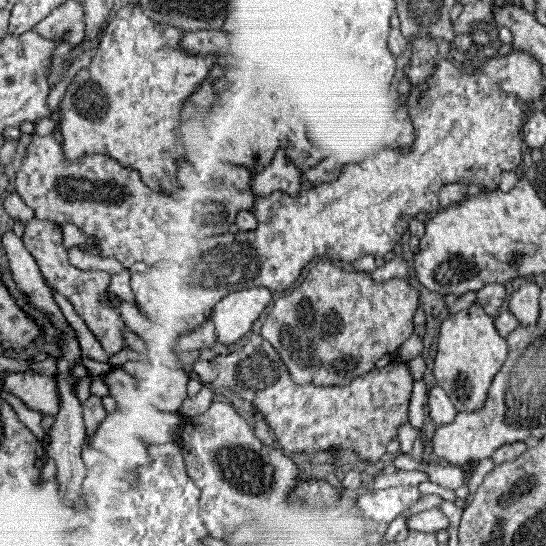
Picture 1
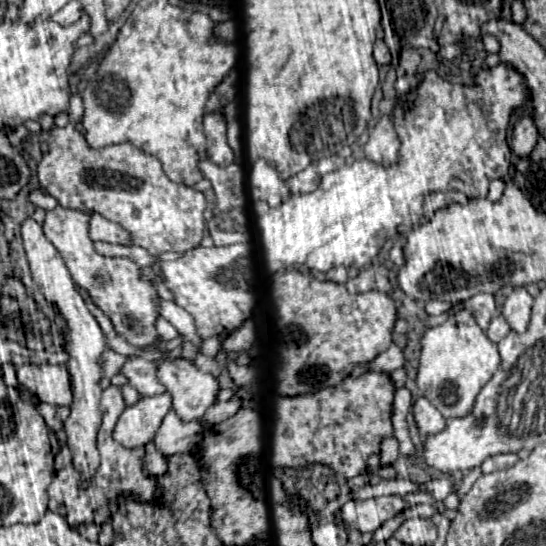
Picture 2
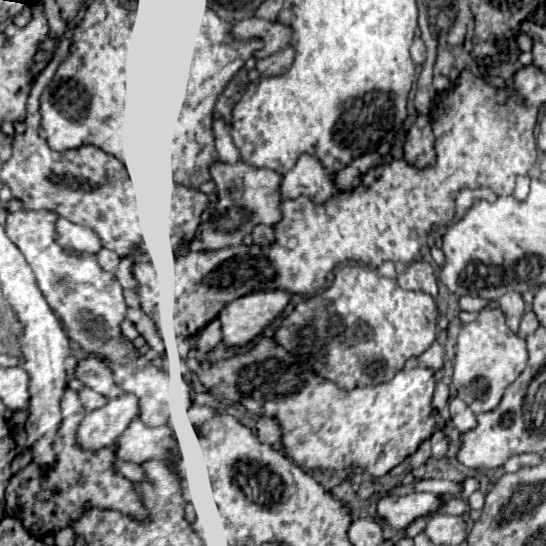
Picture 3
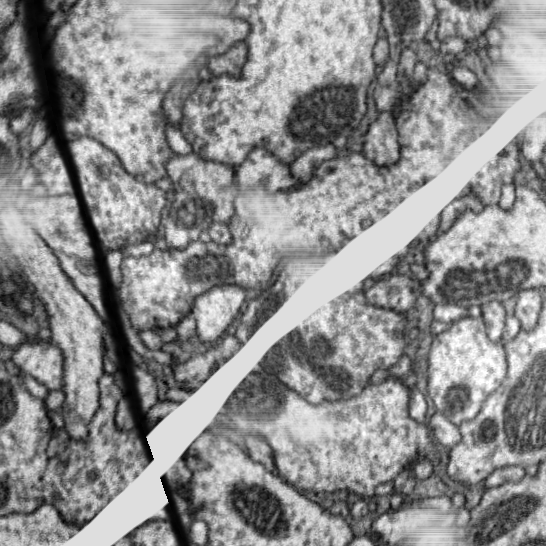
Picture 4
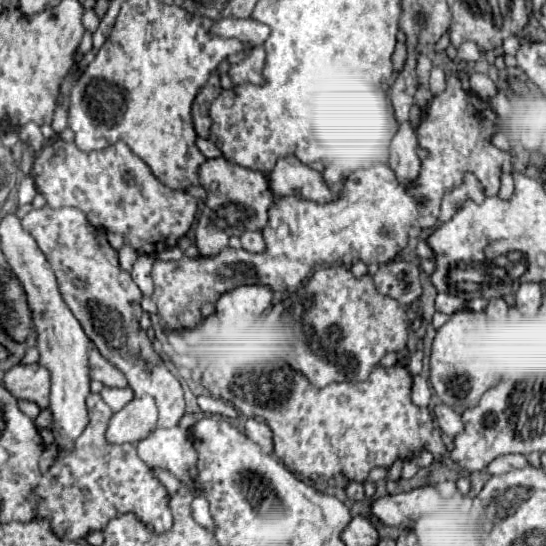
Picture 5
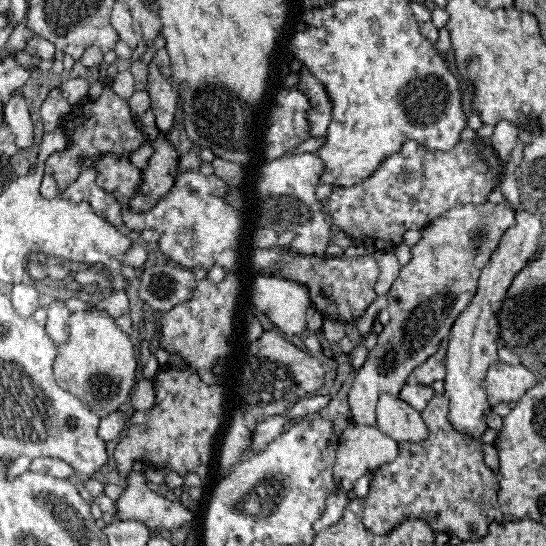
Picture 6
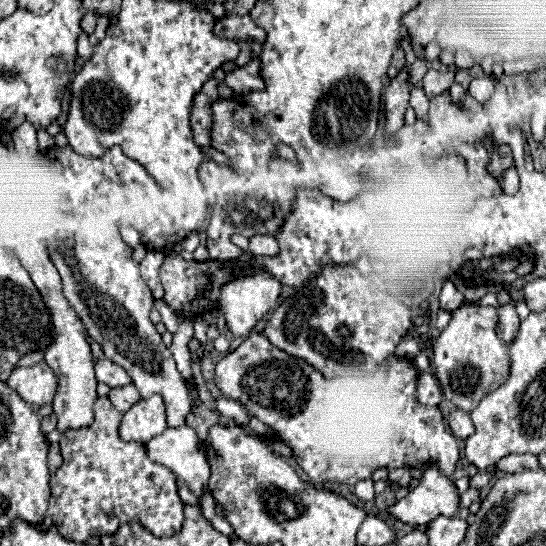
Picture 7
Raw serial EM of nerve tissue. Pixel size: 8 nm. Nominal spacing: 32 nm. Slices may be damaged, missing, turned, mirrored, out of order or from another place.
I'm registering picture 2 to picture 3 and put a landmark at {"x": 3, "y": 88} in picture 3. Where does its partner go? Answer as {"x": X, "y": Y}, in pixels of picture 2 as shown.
{"x": 44, "y": 85}

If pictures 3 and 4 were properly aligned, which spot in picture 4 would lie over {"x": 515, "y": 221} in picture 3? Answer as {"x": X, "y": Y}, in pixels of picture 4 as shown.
{"x": 500, "y": 230}

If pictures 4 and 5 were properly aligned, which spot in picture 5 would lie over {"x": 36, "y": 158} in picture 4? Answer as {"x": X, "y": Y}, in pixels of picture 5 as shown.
{"x": 30, "y": 172}

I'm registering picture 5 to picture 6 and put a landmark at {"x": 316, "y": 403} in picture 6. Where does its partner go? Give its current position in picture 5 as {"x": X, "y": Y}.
{"x": 214, "y": 406}

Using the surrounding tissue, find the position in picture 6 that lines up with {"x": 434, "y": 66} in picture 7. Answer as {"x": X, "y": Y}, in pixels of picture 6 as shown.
{"x": 122, "y": 67}

